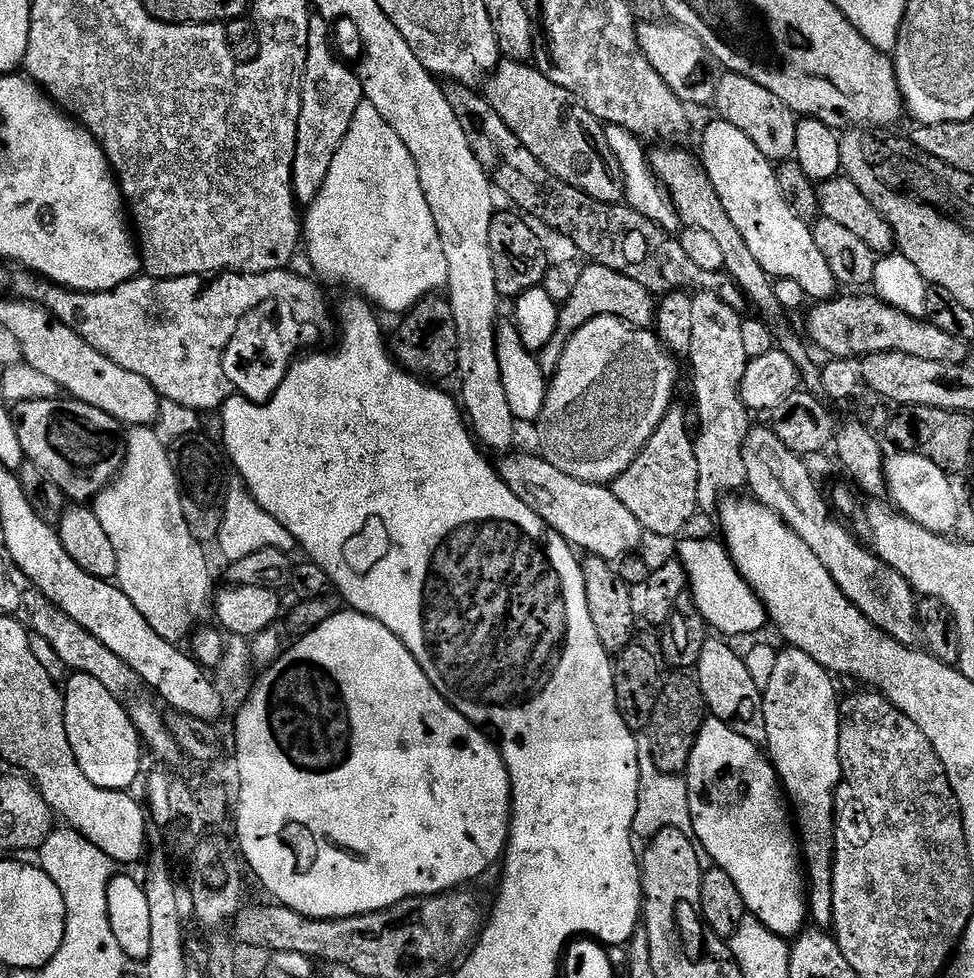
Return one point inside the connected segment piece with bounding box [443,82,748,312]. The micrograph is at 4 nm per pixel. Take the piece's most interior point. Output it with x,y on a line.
613,235

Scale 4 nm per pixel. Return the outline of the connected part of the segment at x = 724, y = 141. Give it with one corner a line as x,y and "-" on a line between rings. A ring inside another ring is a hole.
713,118
705,126
698,156
718,198
722,198
722,206
726,206
726,214
730,214
730,222
738,226
738,234
746,238
750,254
758,258
758,266
776,280
791,278
799,282
809,301
821,302
835,297
838,285
834,270
830,270
826,258
822,258
822,250
818,250
814,242
811,227
786,206
782,190
778,190
773,161
767,160
762,150
758,150
738,126
730,126
730,122
719,118

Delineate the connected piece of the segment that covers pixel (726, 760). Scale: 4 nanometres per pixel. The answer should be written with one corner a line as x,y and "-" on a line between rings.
715,718
705,719
688,759
686,781
693,820
692,836
703,855
707,859
709,856
715,867
730,874
734,886
738,886
738,894
742,894
745,909
756,916
762,926
785,938
799,936
805,931
810,916
806,903
806,872
802,867
798,833
782,791
780,777
761,745
742,738
742,734
734,734
726,722

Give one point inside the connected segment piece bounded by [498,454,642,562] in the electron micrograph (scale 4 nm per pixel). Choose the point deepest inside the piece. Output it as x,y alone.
589,516

